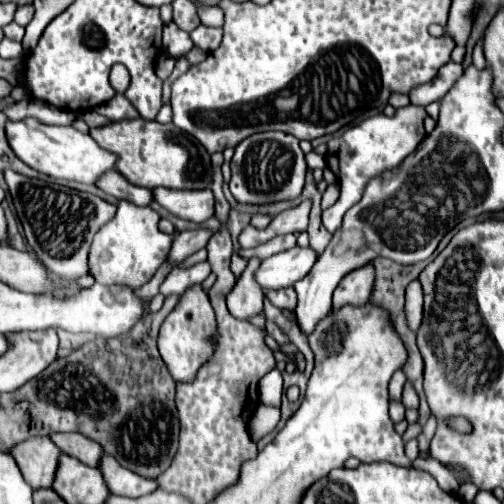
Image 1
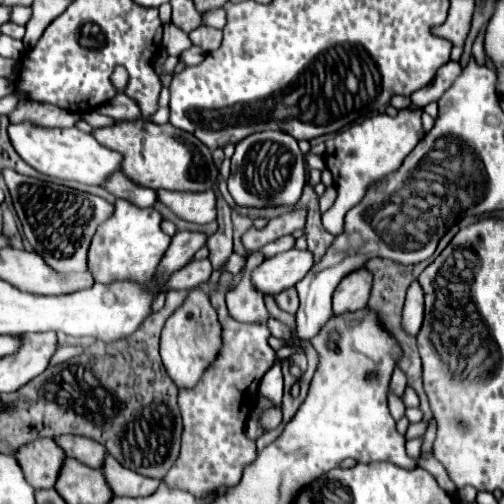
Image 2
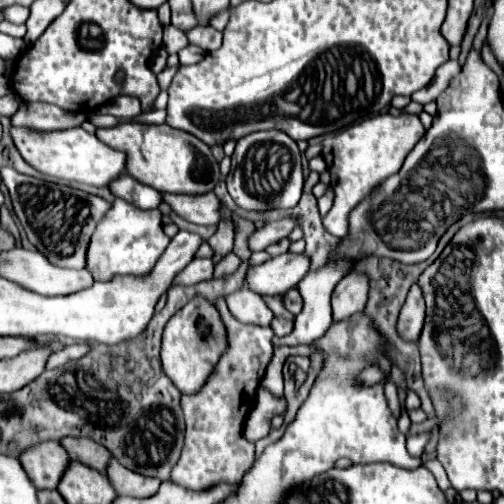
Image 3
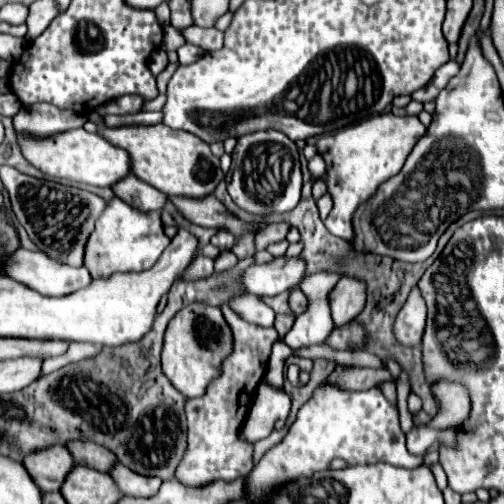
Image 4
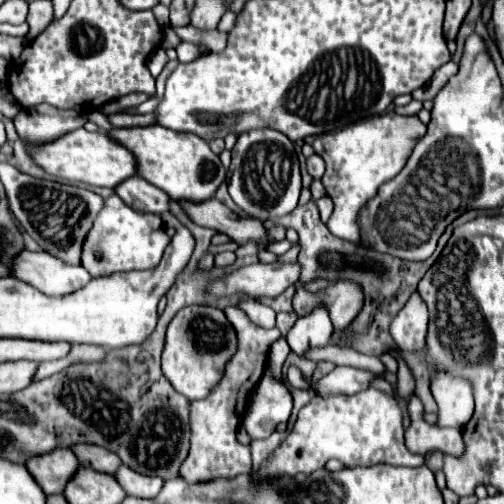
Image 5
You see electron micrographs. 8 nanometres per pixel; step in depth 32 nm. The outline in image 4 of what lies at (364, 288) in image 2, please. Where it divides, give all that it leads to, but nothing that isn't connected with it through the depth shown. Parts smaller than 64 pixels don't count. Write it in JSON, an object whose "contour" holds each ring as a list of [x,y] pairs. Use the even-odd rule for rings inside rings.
{"contour":[[[340,278],[338,284],[330,290],[328,302],[330,302],[334,326],[340,328],[352,322],[362,312],[366,302],[364,284],[360,284],[360,280],[354,278]]]}

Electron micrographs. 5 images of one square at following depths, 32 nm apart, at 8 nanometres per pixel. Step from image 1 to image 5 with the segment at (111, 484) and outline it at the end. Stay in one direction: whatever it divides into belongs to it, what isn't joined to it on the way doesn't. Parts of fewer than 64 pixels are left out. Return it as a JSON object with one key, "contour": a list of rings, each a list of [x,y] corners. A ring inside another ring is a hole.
{"contour":[[[120,466],[120,472],[114,478],[120,482],[120,486],[124,486],[128,496],[136,498],[156,498],[164,486],[160,476],[144,476],[130,470],[128,466]]]}

